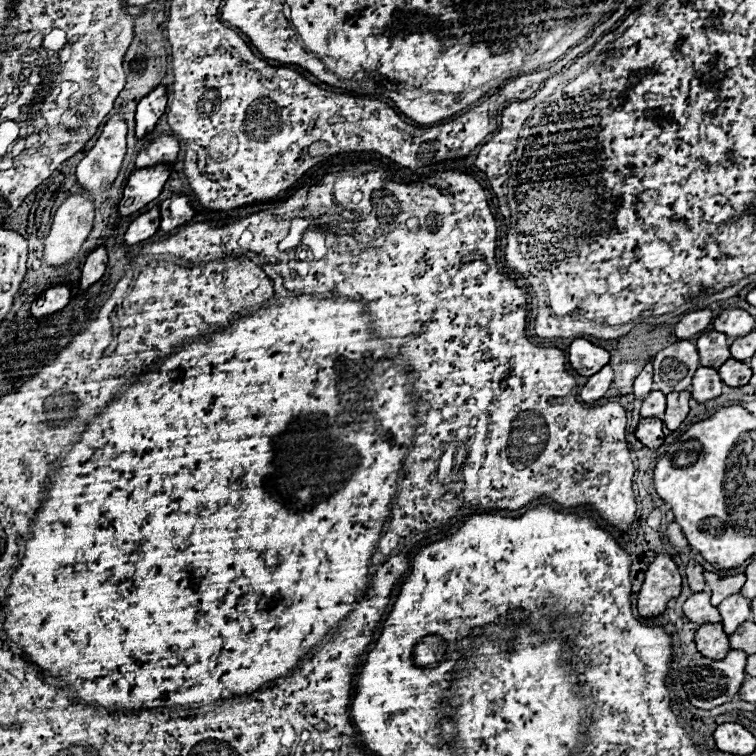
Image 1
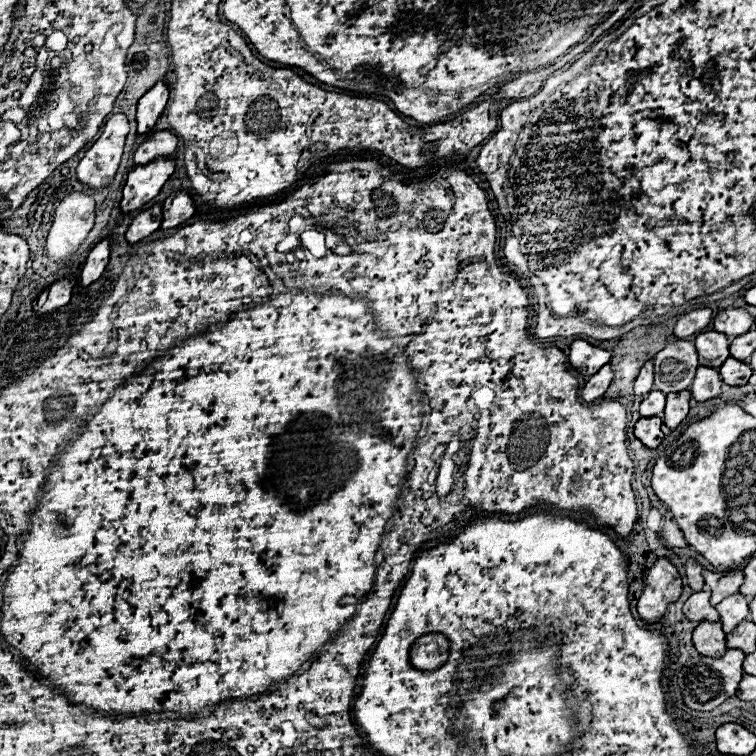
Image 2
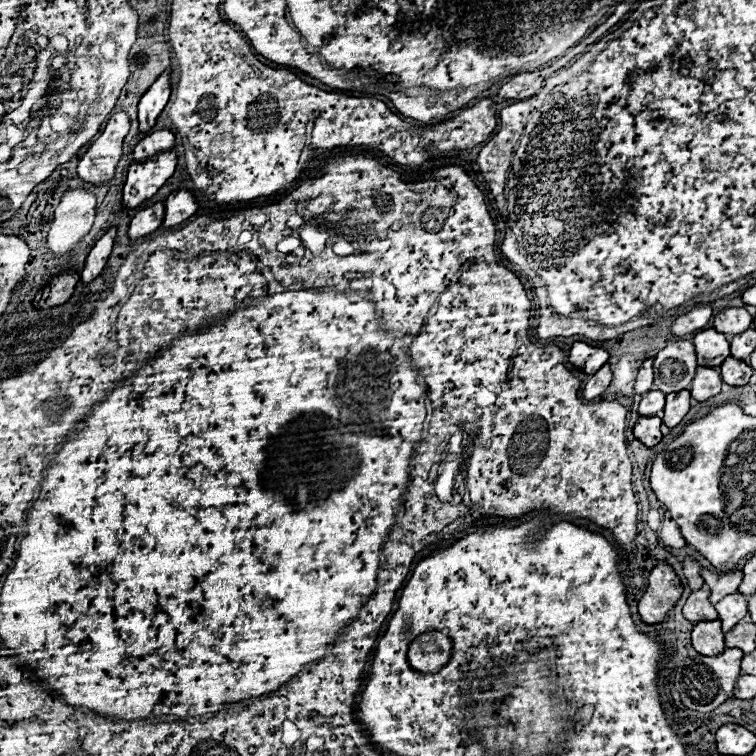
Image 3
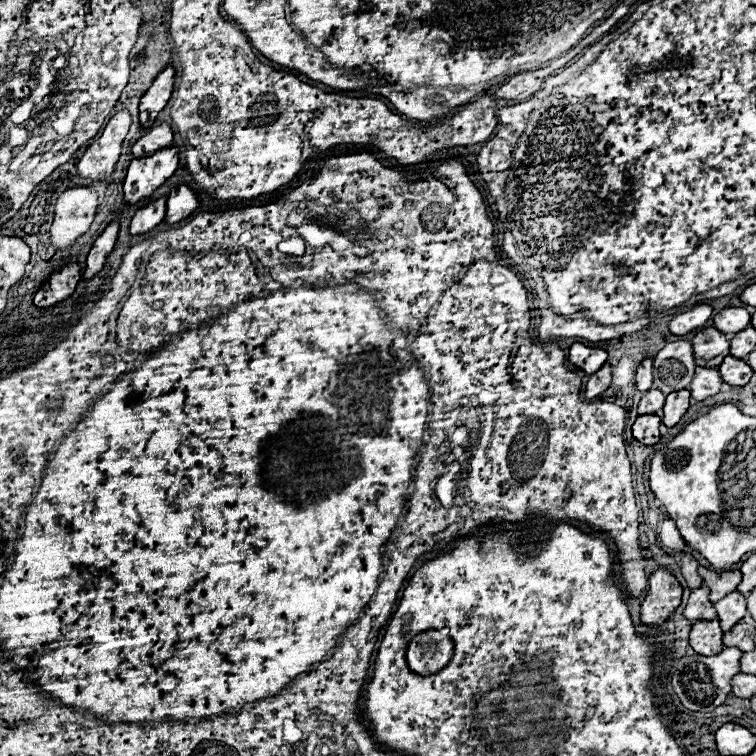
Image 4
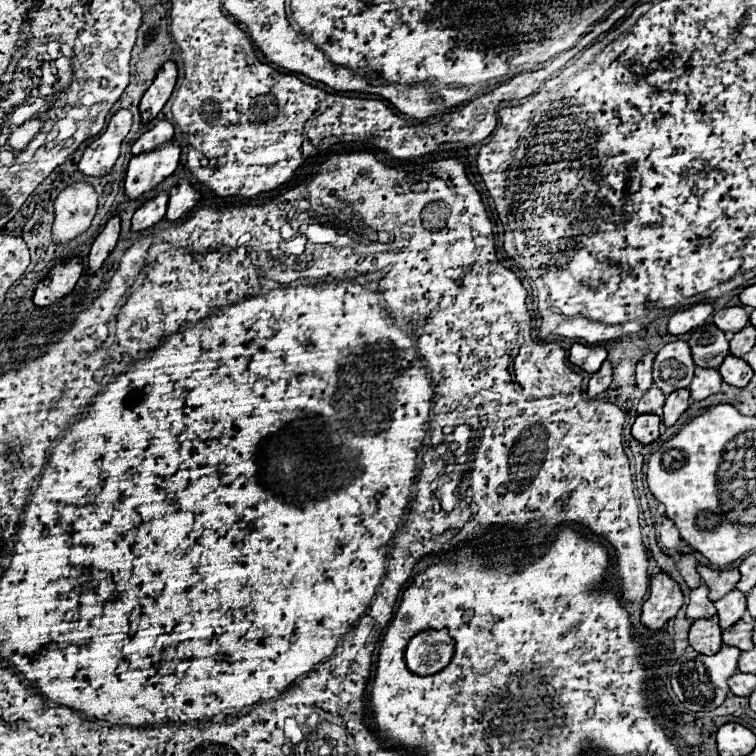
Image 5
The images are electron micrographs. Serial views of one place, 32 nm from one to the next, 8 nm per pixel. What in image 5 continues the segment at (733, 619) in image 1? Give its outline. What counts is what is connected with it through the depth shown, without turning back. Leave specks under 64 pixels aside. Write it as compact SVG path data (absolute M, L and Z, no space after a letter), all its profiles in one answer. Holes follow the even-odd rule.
M740 590L728 592L720 600L716 600L714 604L716 604L716 610L718 610L722 630L736 624L742 618L742 614L746 612L746 596Z

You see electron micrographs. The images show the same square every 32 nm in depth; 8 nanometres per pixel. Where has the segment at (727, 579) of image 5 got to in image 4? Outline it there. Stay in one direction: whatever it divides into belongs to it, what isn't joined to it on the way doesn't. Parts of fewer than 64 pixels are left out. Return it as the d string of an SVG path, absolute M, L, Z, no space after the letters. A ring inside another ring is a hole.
M700 566L698 572L704 578L704 584L710 588L710 600L712 602L718 602L720 598L724 598L726 594L736 590L736 586L740 584L740 578L742 578L742 574L738 570L714 572L714 570L708 570L708 568Z

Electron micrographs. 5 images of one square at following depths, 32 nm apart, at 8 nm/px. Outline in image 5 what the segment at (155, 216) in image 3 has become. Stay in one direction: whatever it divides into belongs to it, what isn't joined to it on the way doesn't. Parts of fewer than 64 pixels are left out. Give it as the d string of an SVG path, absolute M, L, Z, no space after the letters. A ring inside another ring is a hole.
M160 192L148 198L132 218L132 232L152 228L156 222L160 222L166 216L166 206L168 206L168 192Z

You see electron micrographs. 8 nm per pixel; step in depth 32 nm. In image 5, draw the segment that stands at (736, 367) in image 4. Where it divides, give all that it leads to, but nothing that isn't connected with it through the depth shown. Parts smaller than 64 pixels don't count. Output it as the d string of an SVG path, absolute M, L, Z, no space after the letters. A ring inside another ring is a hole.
M730 354L720 366L720 374L722 374L726 384L736 386L736 388L744 388L750 382L750 378L754 376L752 368L742 358L736 358L736 356L730 356Z

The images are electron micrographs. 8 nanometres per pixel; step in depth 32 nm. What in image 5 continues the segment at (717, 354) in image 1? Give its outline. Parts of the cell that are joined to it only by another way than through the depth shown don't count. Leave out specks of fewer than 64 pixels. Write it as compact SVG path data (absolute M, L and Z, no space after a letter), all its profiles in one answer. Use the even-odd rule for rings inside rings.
M710 326L706 330L714 334L714 342L708 344L708 346L698 346L698 344L694 344L694 338L692 338L690 340L690 344L692 344L692 356L694 356L696 366L718 368L724 362L724 358L730 354L728 352L728 340L724 338L724 332L718 330L718 328L714 328L714 326Z

